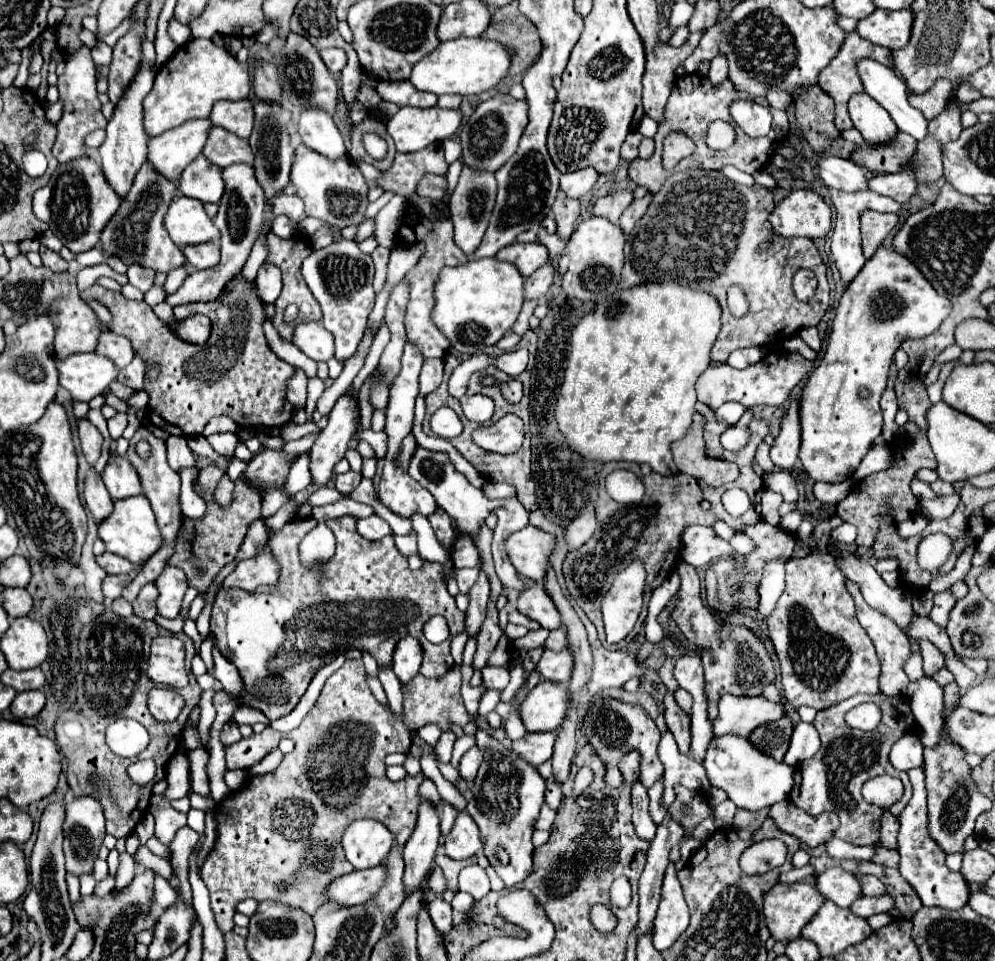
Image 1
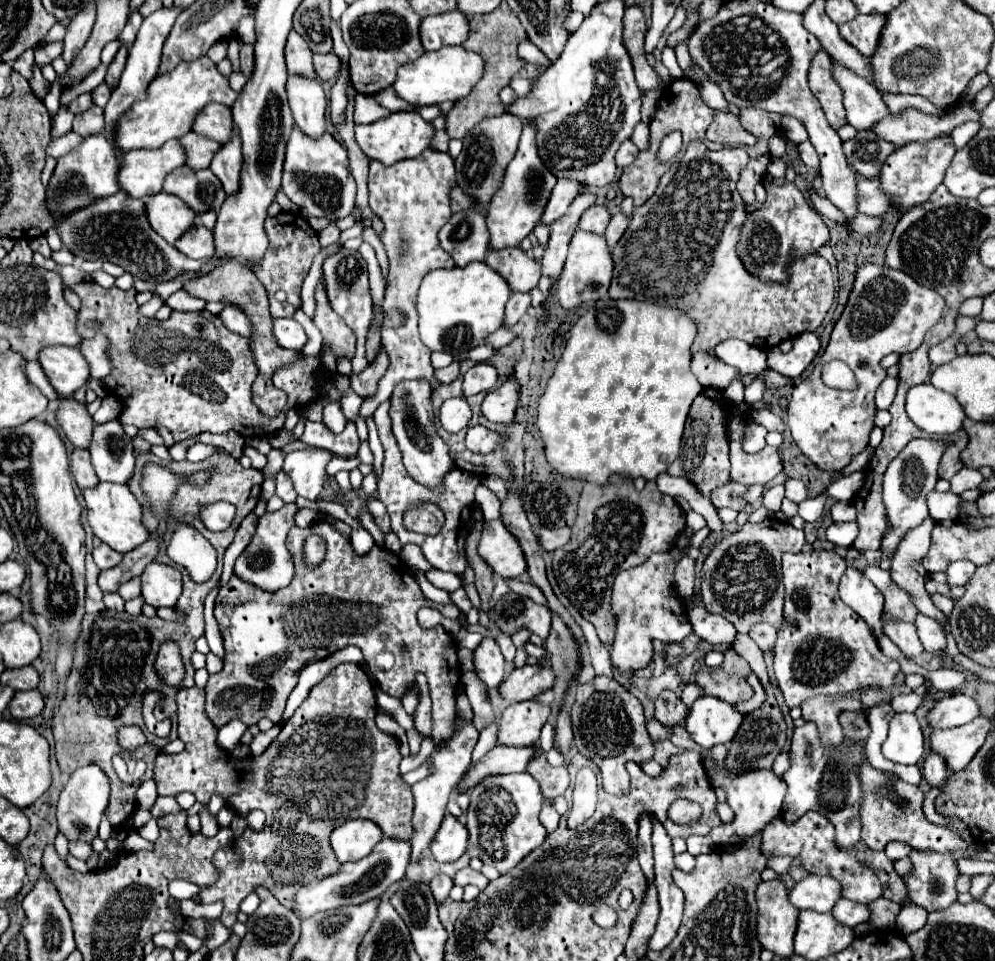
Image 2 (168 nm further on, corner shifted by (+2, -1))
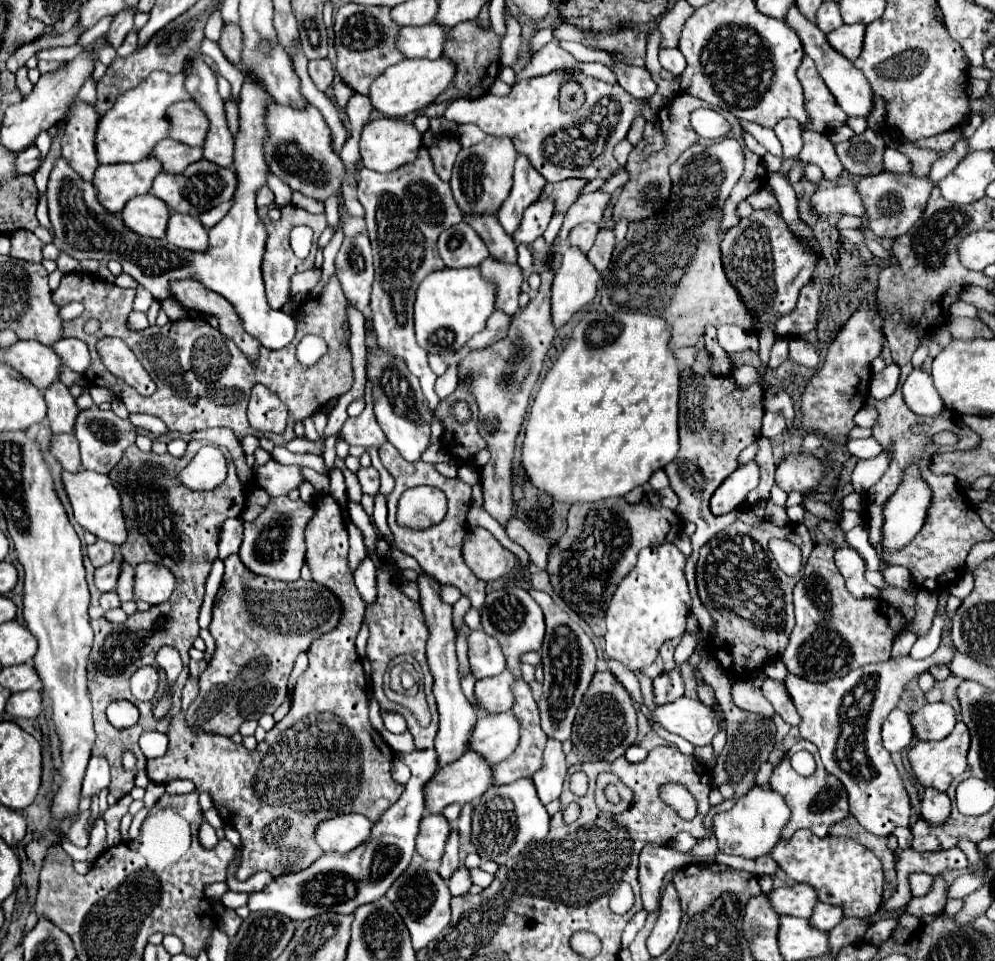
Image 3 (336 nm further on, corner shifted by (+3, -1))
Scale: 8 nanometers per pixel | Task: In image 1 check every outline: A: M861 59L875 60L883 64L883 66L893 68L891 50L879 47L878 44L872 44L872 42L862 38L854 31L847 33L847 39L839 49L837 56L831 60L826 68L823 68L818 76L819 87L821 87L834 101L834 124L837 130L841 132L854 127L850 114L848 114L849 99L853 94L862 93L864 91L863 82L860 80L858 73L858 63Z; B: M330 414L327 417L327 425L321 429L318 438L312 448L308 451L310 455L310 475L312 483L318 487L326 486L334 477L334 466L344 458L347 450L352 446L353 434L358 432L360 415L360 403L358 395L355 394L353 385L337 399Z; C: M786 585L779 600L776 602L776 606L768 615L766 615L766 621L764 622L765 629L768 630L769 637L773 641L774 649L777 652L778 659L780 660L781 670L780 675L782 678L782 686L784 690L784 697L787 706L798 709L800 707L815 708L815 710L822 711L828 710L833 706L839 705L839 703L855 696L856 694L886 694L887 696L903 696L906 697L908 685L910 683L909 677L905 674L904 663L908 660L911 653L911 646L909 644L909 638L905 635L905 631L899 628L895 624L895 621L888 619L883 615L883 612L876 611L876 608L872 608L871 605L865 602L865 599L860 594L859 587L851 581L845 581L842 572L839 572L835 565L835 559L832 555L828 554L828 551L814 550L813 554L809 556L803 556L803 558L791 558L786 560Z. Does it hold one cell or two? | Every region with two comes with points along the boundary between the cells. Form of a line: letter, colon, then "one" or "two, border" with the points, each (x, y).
A: one
B: one
C: two, border (846, 581), (846, 589), (854, 601), (856, 619), (875, 648), (880, 666), (880, 692)

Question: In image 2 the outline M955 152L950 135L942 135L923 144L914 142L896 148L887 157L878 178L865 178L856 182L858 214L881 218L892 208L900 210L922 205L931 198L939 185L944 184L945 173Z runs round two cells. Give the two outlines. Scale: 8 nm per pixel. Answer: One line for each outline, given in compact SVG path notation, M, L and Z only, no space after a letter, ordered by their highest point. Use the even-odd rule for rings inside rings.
M942 135L923 144L914 142L896 148L895 152L887 157L878 175L883 193L892 200L892 208L912 208L929 200L937 187L944 184L945 173L955 152L950 135Z
M878 178L859 180L856 188L858 214L881 218L892 209L892 200L883 193Z

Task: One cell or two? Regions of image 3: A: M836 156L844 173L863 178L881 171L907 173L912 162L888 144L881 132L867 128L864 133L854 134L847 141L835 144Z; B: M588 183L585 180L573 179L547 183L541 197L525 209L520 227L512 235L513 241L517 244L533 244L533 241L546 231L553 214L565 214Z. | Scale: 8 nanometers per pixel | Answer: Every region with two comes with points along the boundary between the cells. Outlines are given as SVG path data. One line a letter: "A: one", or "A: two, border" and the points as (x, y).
A: two, border (888, 144), (884, 148), (881, 157), (881, 167), (883, 169)
B: two, border (541, 196), (551, 195), (554, 198), (554, 212)

